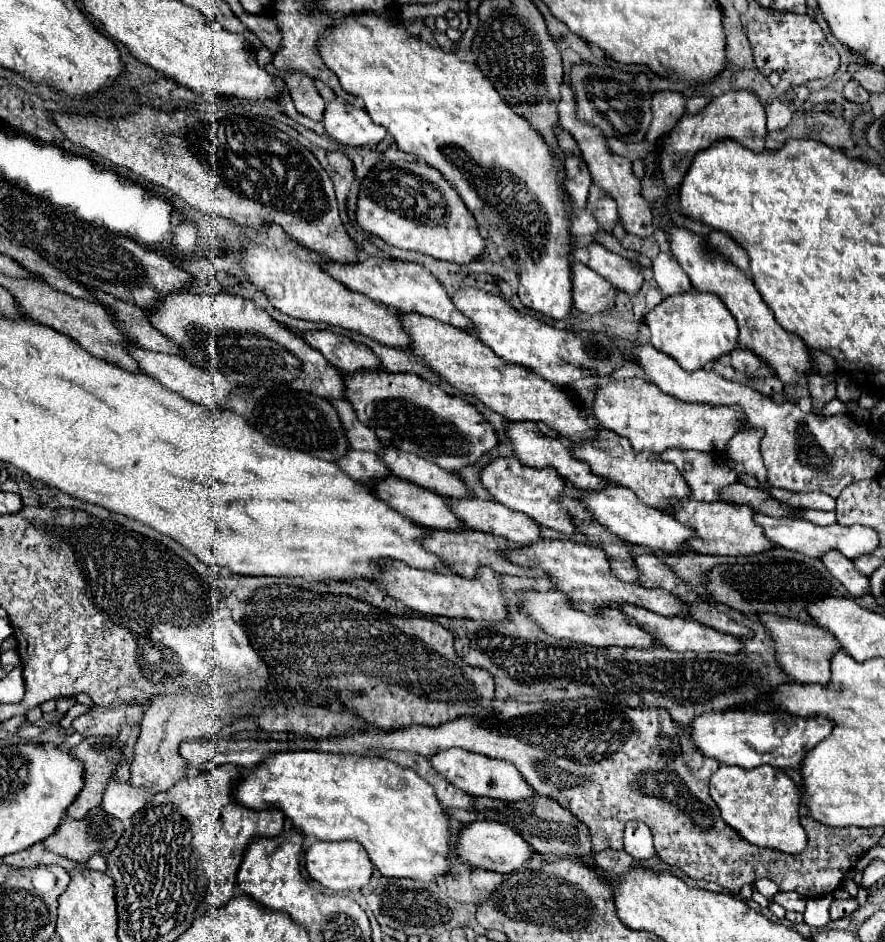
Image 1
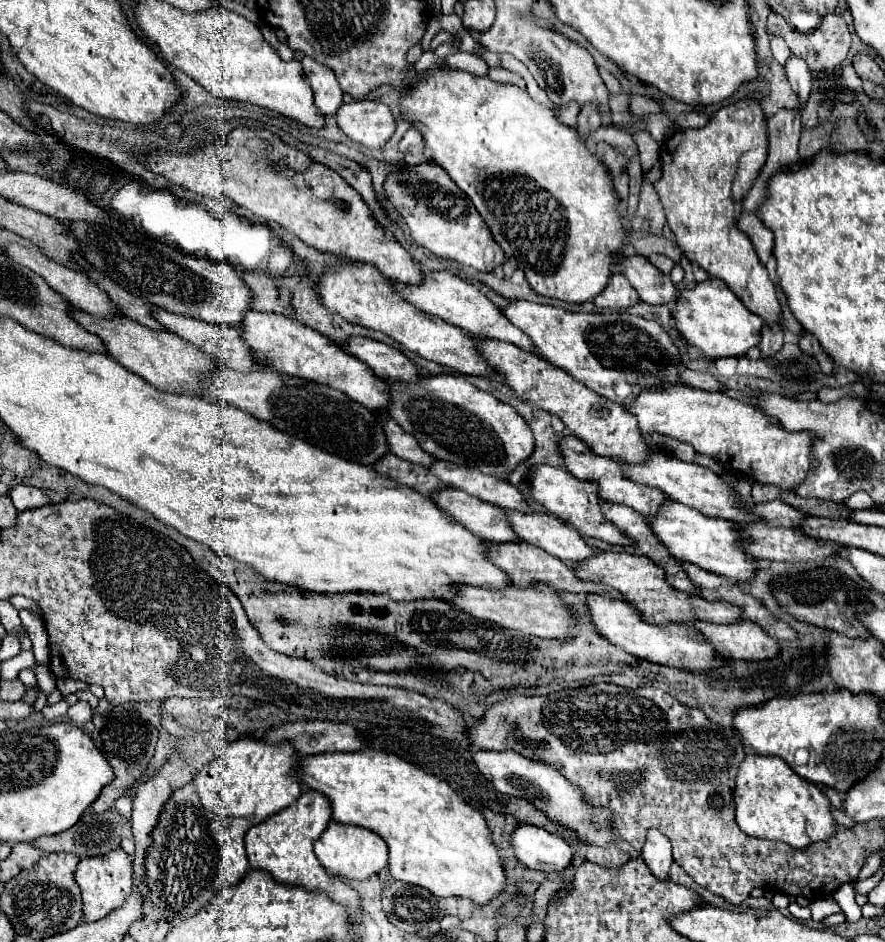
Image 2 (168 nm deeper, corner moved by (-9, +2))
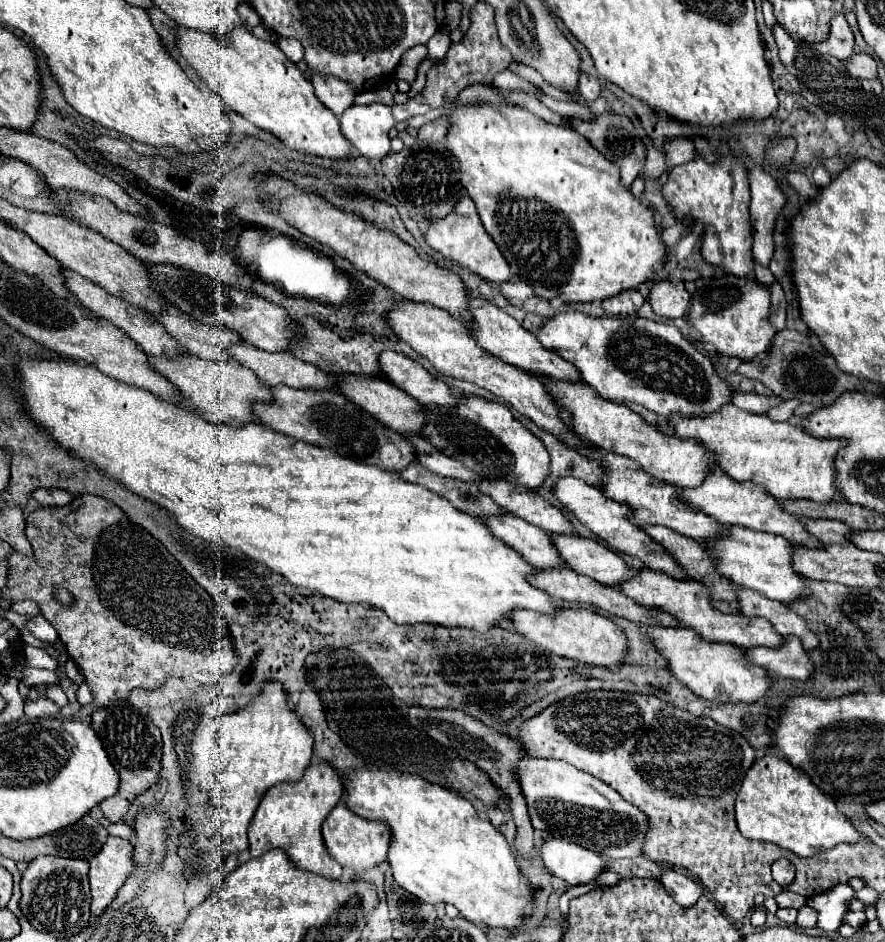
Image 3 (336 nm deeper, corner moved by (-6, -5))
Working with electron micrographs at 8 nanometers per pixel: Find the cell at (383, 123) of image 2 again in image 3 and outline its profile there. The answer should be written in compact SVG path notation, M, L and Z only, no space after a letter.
M387 104L351 106L341 116L341 132L365 158L383 158L391 150L389 130L397 124Z

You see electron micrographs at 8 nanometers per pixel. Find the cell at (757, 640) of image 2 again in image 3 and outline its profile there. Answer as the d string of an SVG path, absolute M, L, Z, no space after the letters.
M795 636L787 638L787 646L783 646L783 650L749 648L745 652L747 652L747 658L751 658L751 662L755 662L757 666L763 666L771 674L779 674L781 678L807 680L815 674L815 664L811 662L809 652Z

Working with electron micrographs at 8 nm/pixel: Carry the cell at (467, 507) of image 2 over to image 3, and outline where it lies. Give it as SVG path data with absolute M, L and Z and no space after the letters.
M511 514L507 518L485 518L485 524L497 538L503 538L503 542L519 550L519 554L523 554L531 566L539 570L567 566L545 530Z

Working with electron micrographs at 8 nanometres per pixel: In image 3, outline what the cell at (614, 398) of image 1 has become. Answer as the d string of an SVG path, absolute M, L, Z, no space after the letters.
M733 404L723 406L719 414L707 418L669 418L675 434L685 440L697 440L719 456L721 470L737 482L755 482L765 486L779 500L815 500L833 502L837 494L835 456L845 440L815 438L801 426L773 422L765 414L753 414Z

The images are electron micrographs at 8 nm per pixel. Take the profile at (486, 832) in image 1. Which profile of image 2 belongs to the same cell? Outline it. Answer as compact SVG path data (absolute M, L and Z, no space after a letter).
M518 825L510 835L510 845L518 863L534 871L560 873L572 861L566 841L534 825Z

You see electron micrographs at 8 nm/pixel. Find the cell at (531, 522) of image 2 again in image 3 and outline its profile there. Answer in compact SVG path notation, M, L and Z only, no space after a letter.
M551 534L551 538L555 538L555 546L559 546L559 552L567 558L569 568L575 568L579 574L587 574L601 584L619 586L637 576L637 570L629 568L619 554L597 540L563 534Z

